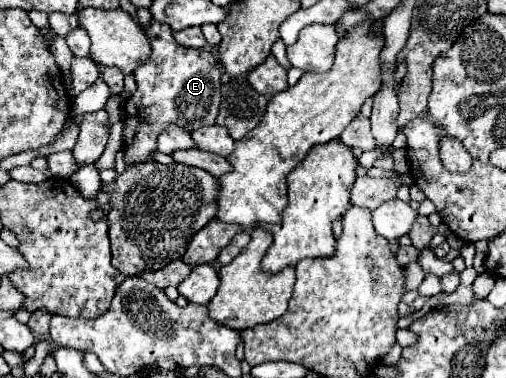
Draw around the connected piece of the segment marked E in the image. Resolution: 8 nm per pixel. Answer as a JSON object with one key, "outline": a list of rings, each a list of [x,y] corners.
{"outline":[[[151,20],[145,28],[145,34],[151,42],[151,58],[141,64],[133,74],[137,82],[135,92],[135,106],[125,108],[127,120],[123,128],[123,160],[125,166],[141,164],[153,160],[157,150],[157,138],[169,124],[175,124],[187,132],[199,130],[203,124],[215,124],[219,102],[221,102],[221,74],[223,68],[219,66],[213,52],[201,48],[183,48],[179,46],[173,36],[171,28],[163,22]]]}

